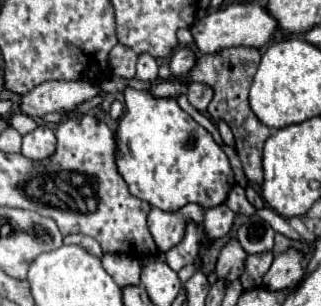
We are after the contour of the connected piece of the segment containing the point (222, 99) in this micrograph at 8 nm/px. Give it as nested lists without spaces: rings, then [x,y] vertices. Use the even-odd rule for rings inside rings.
[[[229,47],[223,49],[219,53],[211,53],[211,55],[201,55],[197,65],[183,77],[175,77],[175,79],[183,79],[183,81],[199,81],[209,85],[215,95],[213,101],[209,103],[209,115],[213,117],[213,121],[225,119],[227,125],[231,127],[233,135],[235,135],[235,151],[243,163],[243,171],[247,175],[247,179],[251,183],[261,185],[263,183],[263,167],[261,167],[261,153],[263,153],[263,145],[267,141],[267,137],[271,135],[271,129],[267,125],[263,125],[255,113],[249,107],[247,101],[247,93],[253,81],[253,75],[259,67],[261,55],[257,49],[251,47]]]

